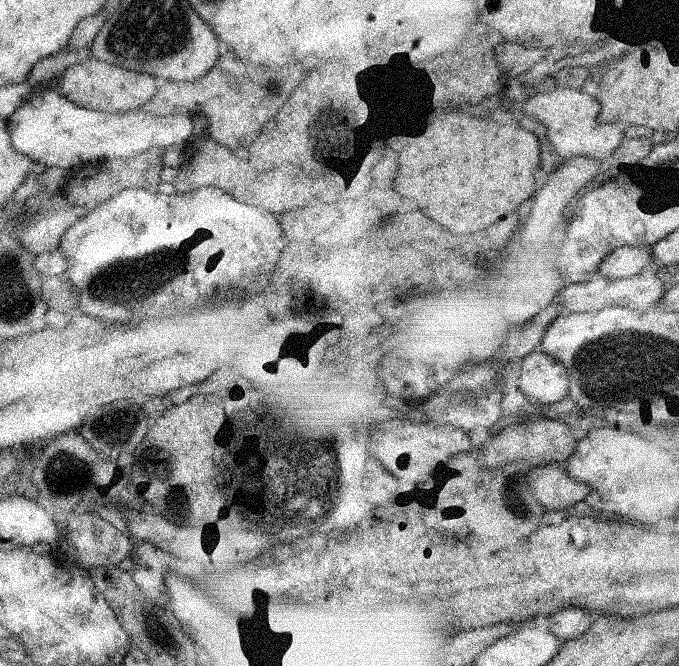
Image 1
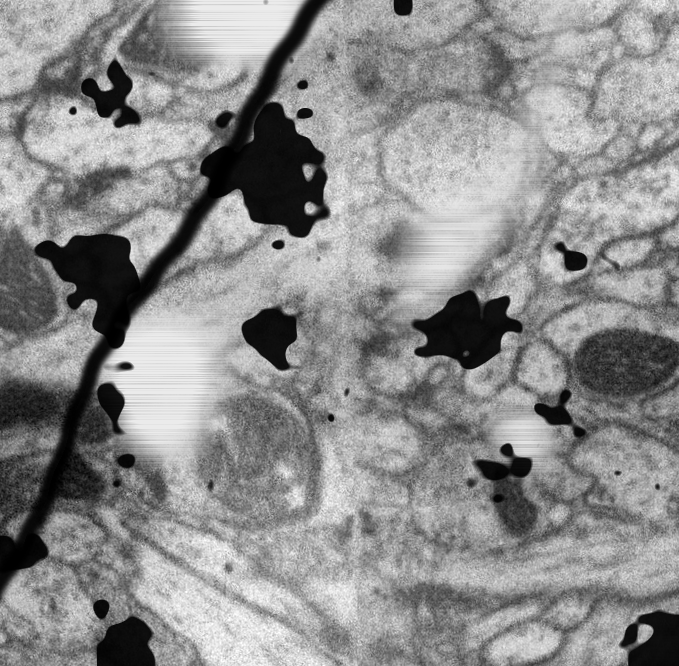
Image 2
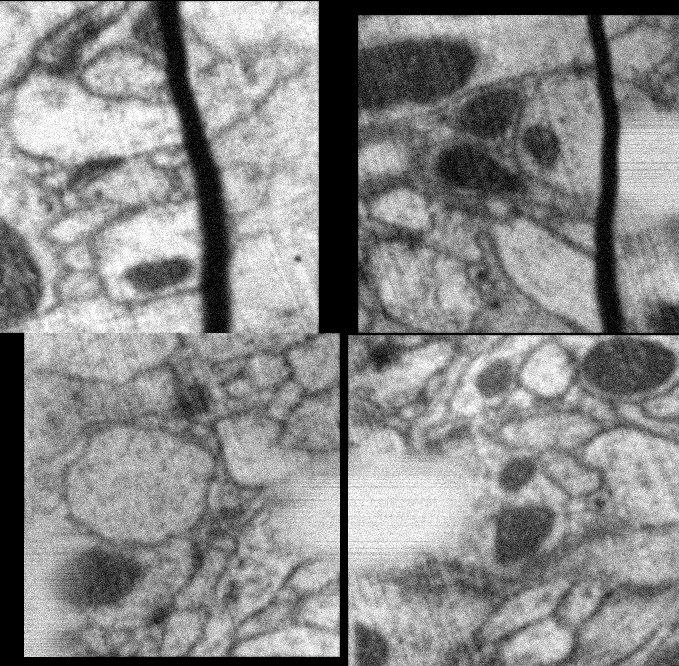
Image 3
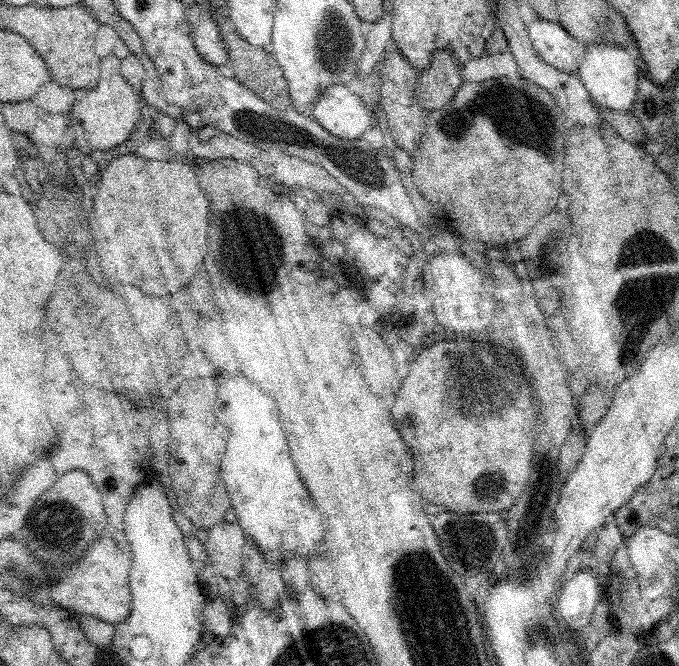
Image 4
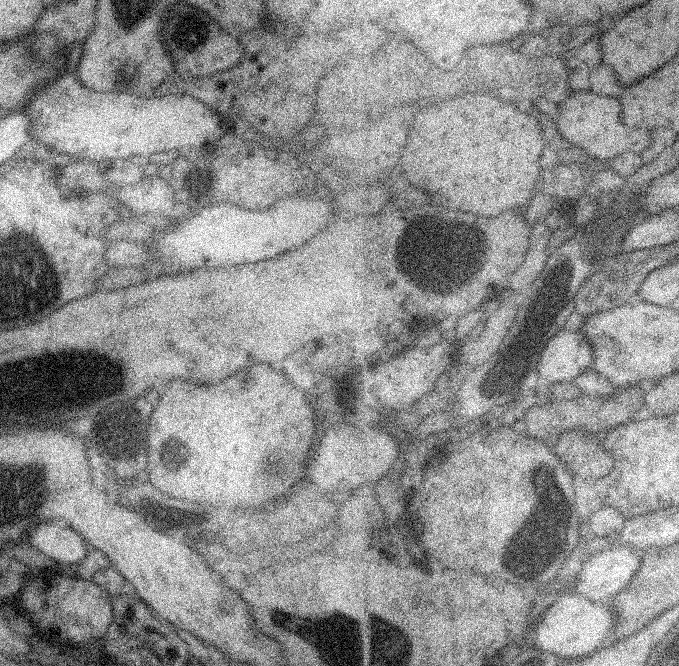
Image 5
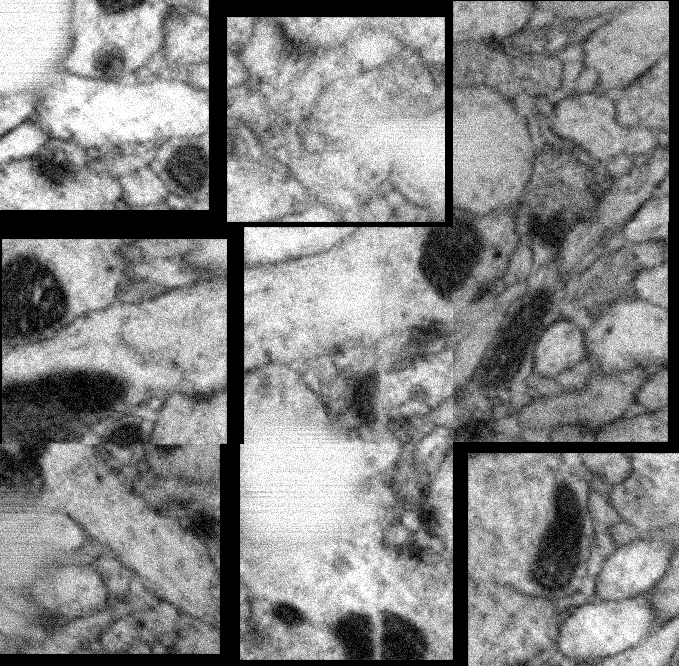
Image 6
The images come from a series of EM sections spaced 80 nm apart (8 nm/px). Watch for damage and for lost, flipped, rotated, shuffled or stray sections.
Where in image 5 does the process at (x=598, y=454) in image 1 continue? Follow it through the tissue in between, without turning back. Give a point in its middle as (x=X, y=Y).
(x=663, y=463)

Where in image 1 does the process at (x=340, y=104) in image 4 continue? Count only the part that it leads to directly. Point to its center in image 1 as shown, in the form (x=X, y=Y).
(x=542, y=378)

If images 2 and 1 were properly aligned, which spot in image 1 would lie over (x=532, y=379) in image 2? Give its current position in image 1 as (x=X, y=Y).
(x=537, y=382)

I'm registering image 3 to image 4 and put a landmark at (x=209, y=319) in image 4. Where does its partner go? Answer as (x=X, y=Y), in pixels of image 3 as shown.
(x=33, y=531)

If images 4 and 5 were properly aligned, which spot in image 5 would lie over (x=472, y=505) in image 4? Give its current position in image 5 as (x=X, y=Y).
(x=153, y=444)

